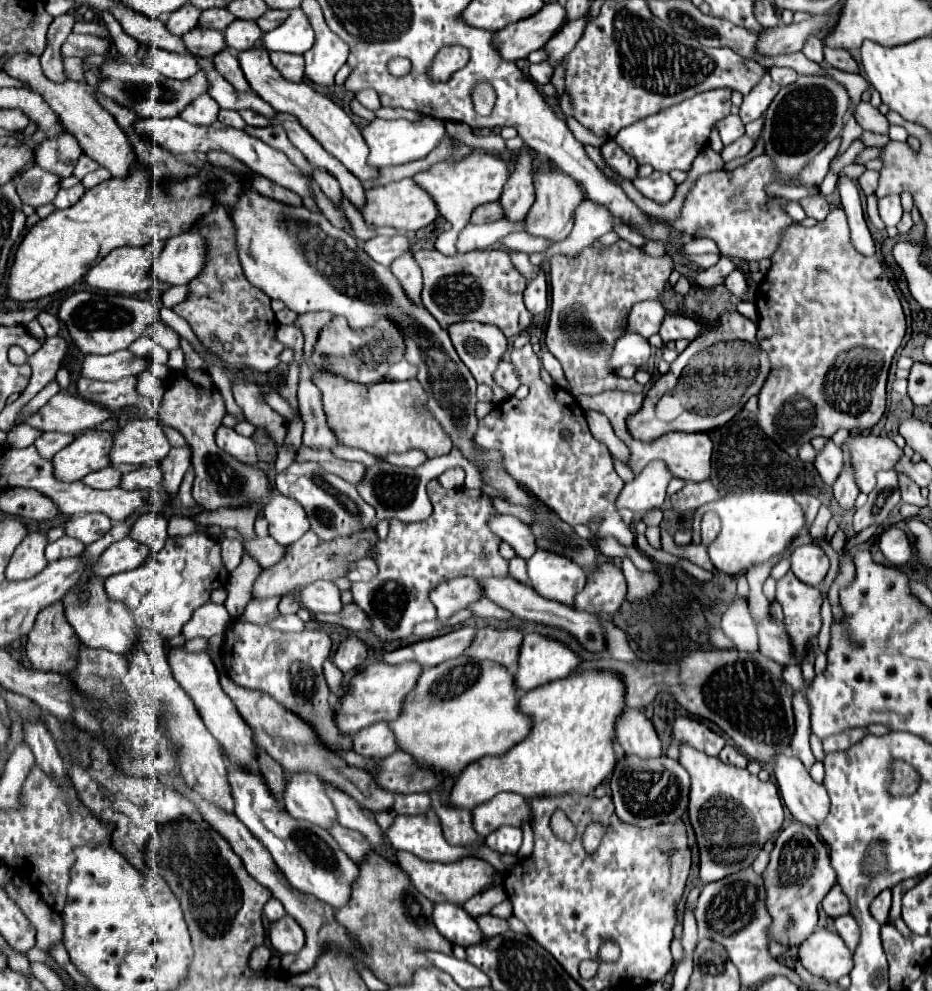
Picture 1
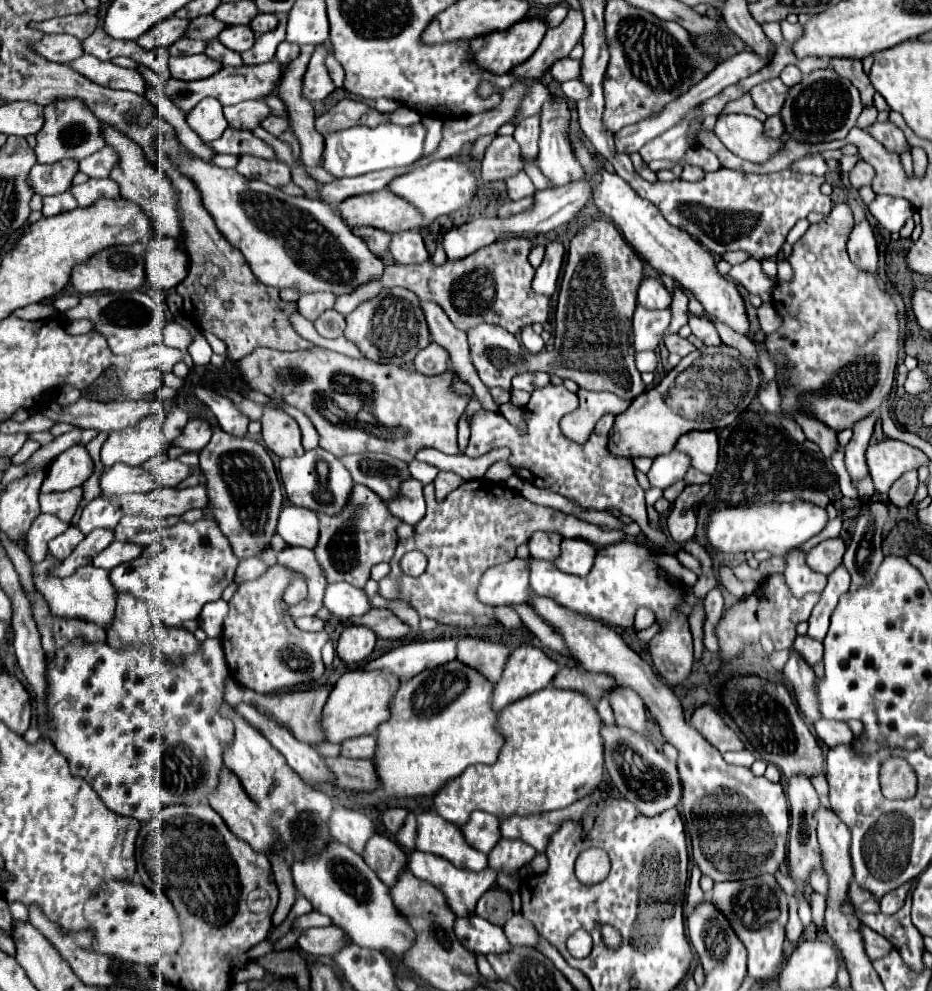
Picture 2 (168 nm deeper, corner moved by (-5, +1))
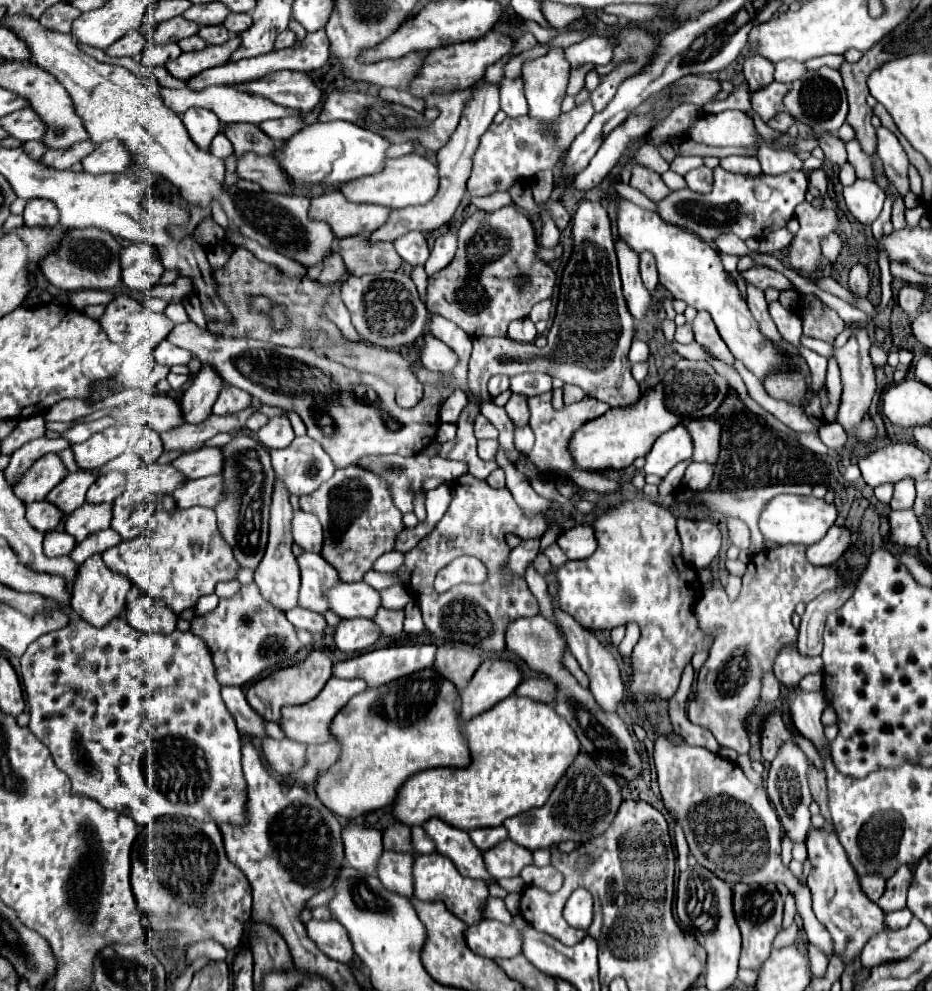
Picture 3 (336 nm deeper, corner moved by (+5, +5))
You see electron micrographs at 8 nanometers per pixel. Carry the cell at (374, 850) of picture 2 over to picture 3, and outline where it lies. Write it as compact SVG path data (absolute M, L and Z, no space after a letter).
M384 851L378 863L378 879L388 891L394 891L404 897L412 897L414 895L412 863L414 863L412 855Z

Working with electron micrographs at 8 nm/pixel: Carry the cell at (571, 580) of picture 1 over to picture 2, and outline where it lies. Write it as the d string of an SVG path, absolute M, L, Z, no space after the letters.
M564 539L560 557L554 559L554 565L568 575L586 577L594 563L594 547L592 543L584 543L582 539Z

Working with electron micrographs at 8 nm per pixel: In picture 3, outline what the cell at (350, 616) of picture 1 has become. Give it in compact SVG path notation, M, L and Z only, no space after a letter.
M378 609L378 615L374 621L380 625L382 635L400 635L402 623L404 623L404 611L402 609Z

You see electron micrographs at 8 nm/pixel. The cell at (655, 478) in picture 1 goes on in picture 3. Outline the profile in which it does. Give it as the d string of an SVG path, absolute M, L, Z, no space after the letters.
M678 423L676 427L662 433L652 451L646 455L644 473L654 473L660 477L666 477L666 473L680 461L692 457L692 437L684 423Z

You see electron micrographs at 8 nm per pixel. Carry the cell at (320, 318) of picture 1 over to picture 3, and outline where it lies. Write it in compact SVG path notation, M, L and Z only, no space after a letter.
M502 207L494 213L476 211L470 215L464 225L476 223L472 229L458 229L458 251L450 265L446 265L440 273L428 277L428 301L426 307L432 315L440 315L452 323L456 323L460 329L464 329L470 337L506 337L508 325L516 319L526 319L530 309L548 299L556 285L556 273L552 271L550 263L544 263L538 257L538 241L534 233L534 225L530 219L520 213L516 207Z

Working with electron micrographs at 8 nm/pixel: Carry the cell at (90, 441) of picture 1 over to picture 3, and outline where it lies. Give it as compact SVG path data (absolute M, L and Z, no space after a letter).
M52 453L52 455L38 459L26 471L26 475L20 475L16 479L16 483L12 485L12 489L14 489L14 495L22 503L42 501L64 479L64 475L66 475L66 469L64 469L60 457L56 453Z

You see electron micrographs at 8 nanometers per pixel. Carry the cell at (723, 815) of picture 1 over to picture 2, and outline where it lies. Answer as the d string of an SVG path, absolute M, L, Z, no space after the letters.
M528 589L528 605L564 639L570 655L578 659L584 669L616 675L620 683L634 689L658 721L664 739L678 749L678 771L684 791L682 809L692 837L694 863L702 875L714 881L736 881L774 873L786 859L790 827L790 805L782 785L752 775L748 767L726 763L722 753L684 721L680 701L672 689L654 673L650 663L626 645L612 625L566 609L550 597L536 595L532 589Z

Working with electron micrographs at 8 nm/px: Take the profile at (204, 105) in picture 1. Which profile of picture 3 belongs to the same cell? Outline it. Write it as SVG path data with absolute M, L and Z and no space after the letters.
M188 109L182 121L184 121L184 127L188 129L190 139L204 151L210 147L212 139L220 133L218 117L206 109Z

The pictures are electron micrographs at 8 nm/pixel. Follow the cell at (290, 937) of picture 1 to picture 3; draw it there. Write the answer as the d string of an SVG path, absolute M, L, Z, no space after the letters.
M308 921L308 935L314 939L314 943L332 959L350 963L354 959L354 949L350 943L348 931L338 921Z

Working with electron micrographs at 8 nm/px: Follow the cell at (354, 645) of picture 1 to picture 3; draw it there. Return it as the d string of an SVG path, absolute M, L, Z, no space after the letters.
M344 619L336 627L336 645L344 653L358 653L380 639L380 627L372 619Z

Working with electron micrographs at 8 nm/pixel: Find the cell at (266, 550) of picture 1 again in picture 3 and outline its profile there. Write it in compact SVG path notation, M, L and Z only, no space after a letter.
M304 551L298 557L298 563L302 571L302 587L300 587L298 605L318 613L326 613L330 609L328 591L342 583L338 577L338 571L320 553Z

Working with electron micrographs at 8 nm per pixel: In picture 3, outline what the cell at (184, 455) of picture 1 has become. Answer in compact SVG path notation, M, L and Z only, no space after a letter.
M202 365L198 375L194 377L194 383L188 387L188 391L182 397L182 411L186 421L200 423L202 419L208 419L222 387L224 381L220 379L218 371L214 371L214 367L210 365Z

